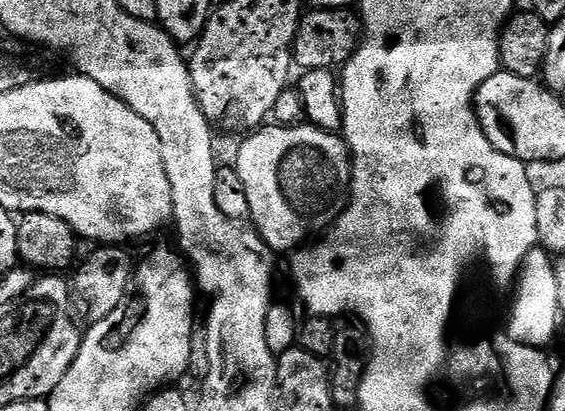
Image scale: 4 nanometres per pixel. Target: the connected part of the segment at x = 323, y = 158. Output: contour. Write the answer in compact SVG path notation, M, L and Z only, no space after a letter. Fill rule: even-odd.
M308 122L300 127L264 125L250 132L246 138L235 159L235 171L239 174L239 183L247 198L247 211L252 219L250 222L272 252L291 253L303 247L314 231L322 232L344 206L351 185L351 150L347 148L342 134L317 129Z

